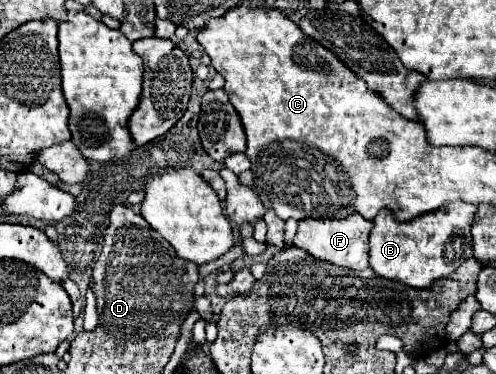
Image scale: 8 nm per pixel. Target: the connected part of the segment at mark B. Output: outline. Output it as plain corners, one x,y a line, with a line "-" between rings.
466,202
446,204
422,214
412,222
398,222
390,210
380,210
370,234
370,268
388,280
404,282
412,288
430,288
442,276
452,274
464,260
472,258
472,220
478,206

